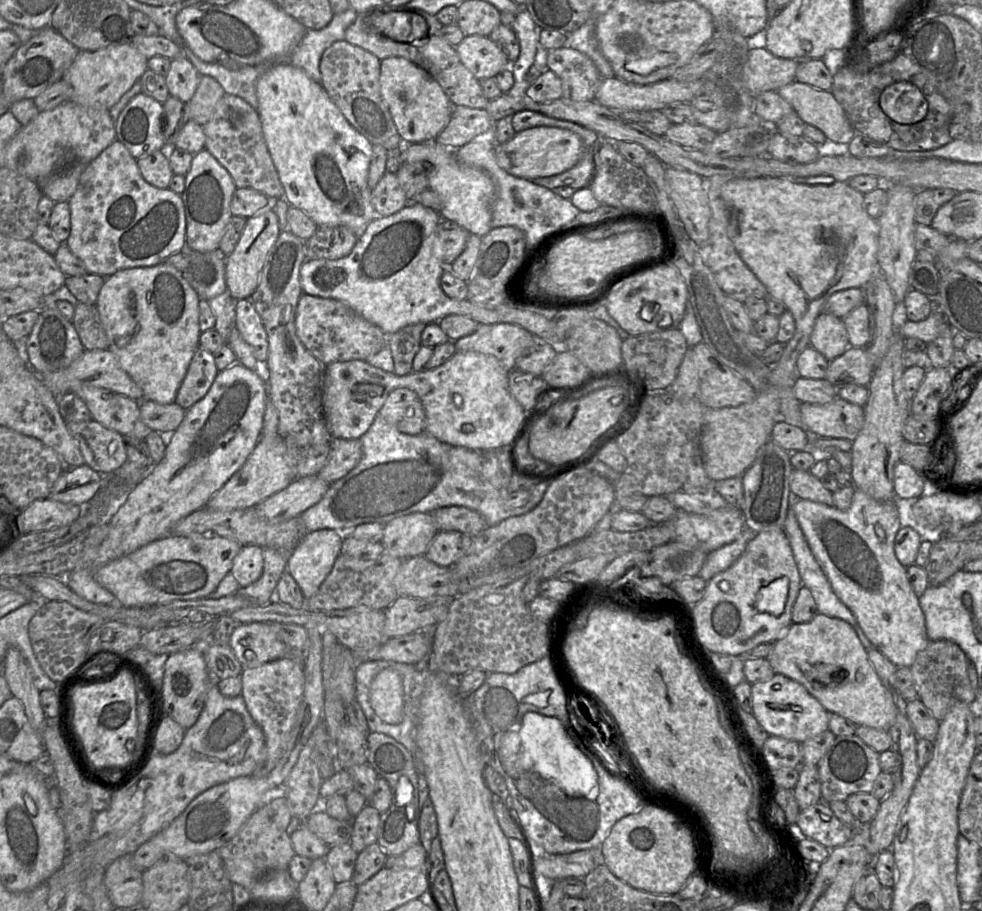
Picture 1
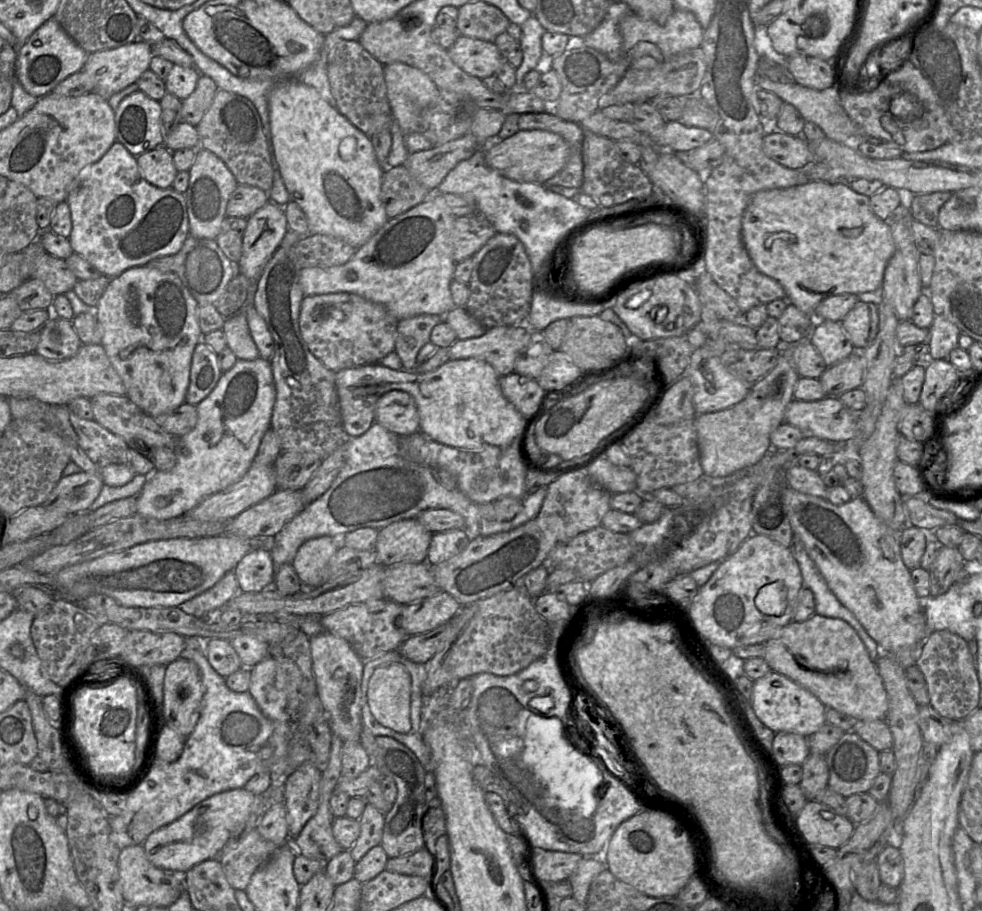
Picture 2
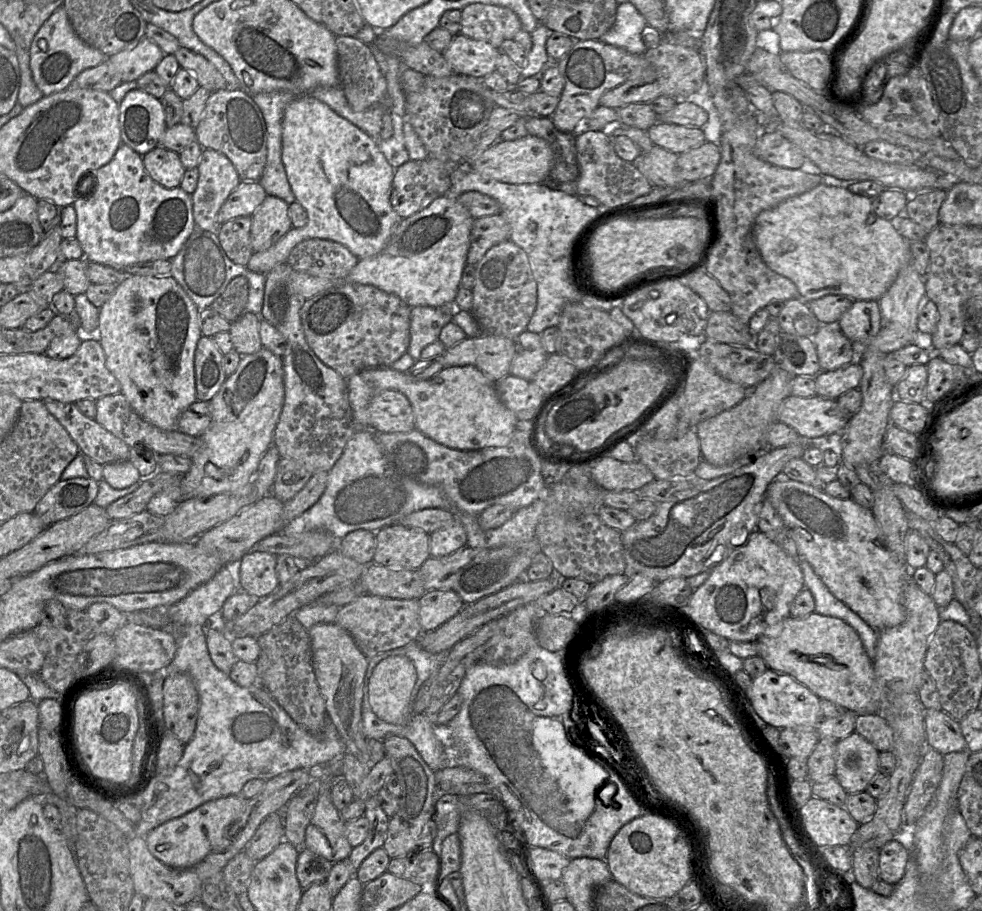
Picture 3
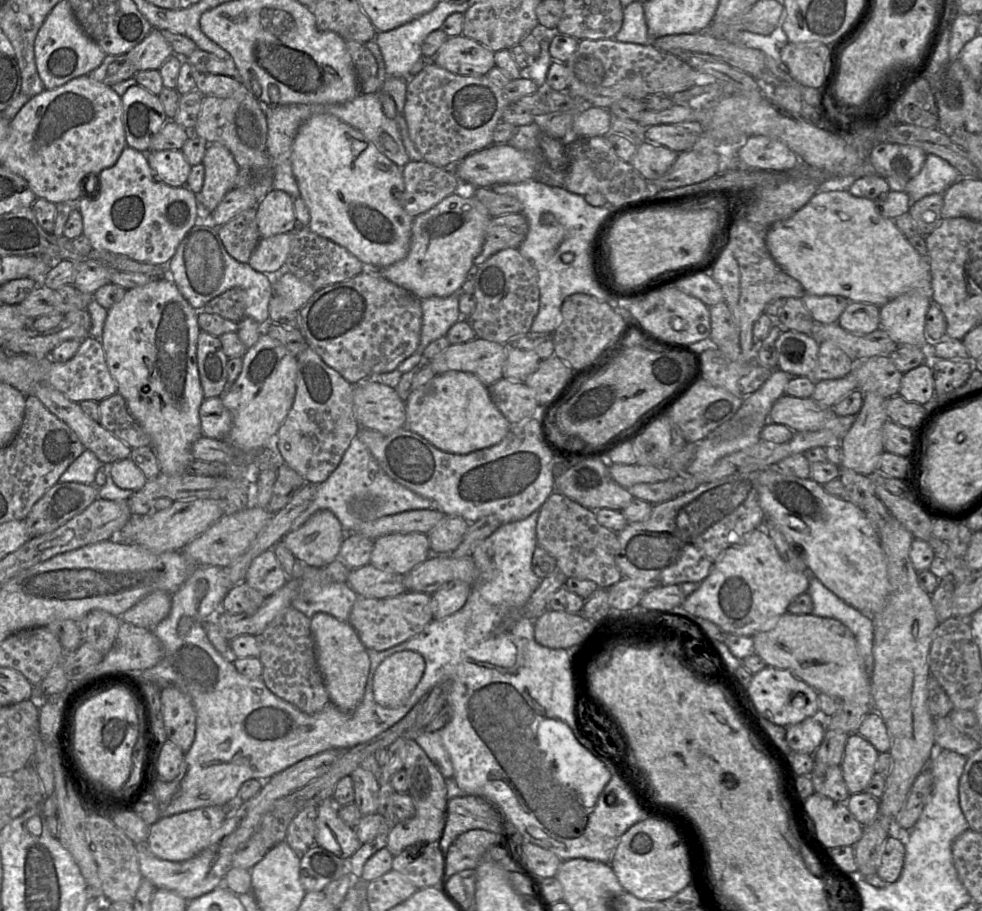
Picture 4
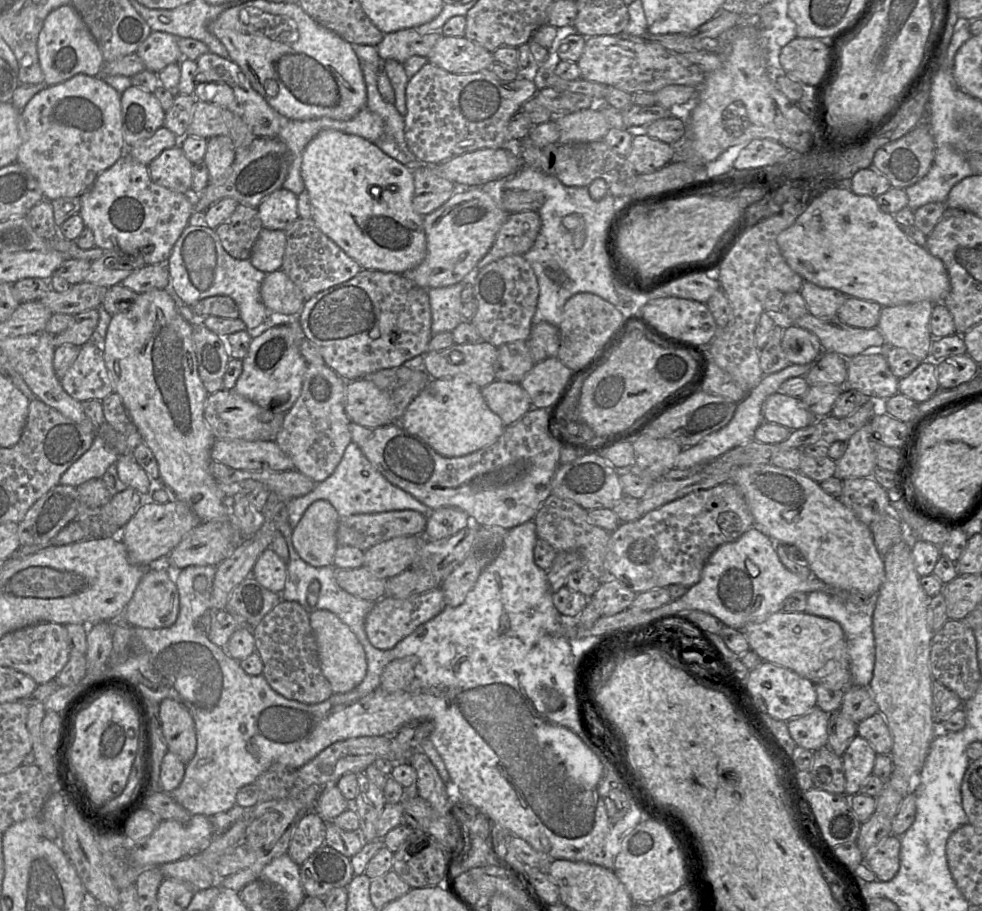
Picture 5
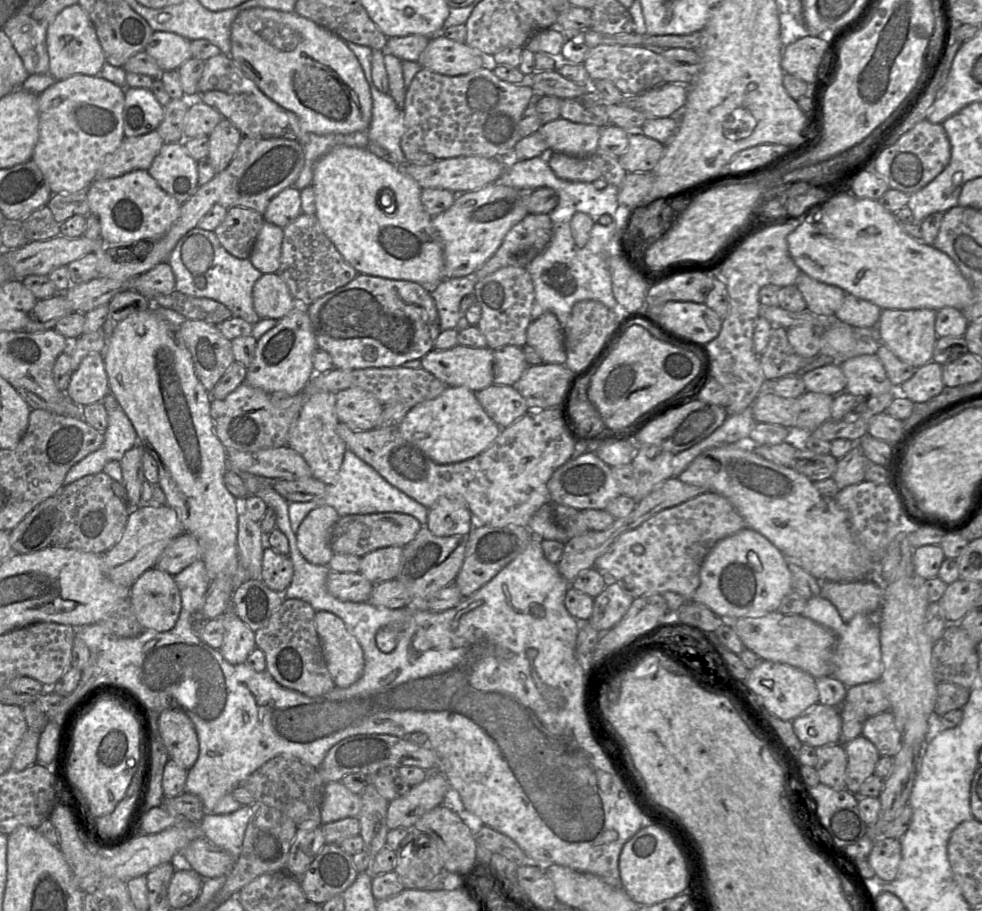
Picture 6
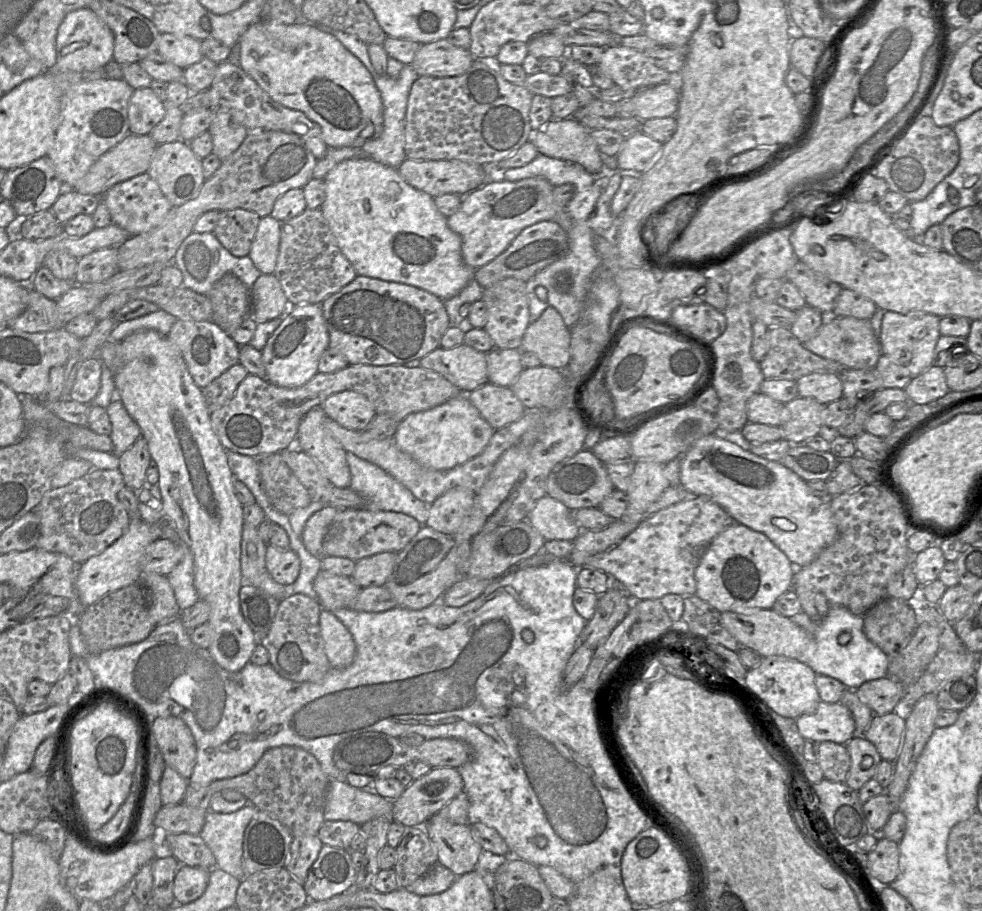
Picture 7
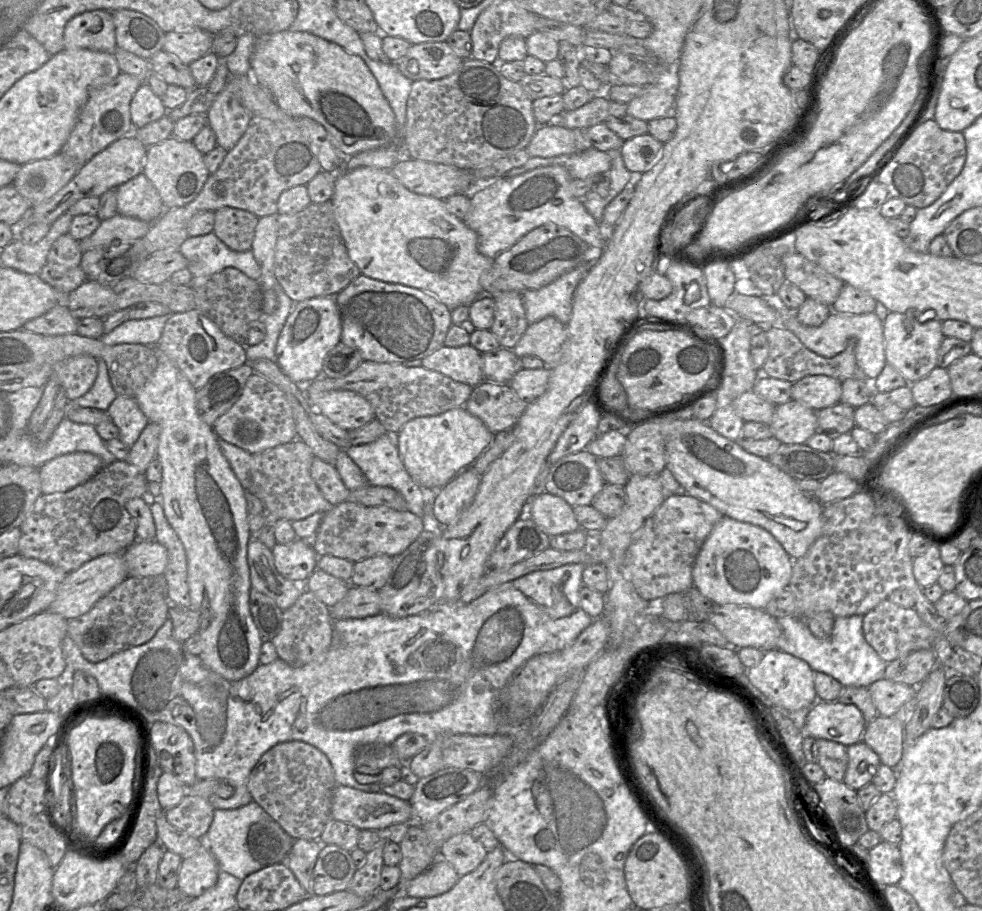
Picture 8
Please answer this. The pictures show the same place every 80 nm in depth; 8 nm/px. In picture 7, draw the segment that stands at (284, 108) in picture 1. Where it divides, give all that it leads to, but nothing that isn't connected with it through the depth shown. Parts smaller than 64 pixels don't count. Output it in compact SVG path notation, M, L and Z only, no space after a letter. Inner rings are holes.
M372 158L347 159L335 165L325 175L323 180L325 184L325 199L320 207L321 213L333 234L339 249L352 264L357 275L415 286L430 292L443 301L456 296L472 279L474 279L474 272L476 269L466 265L462 258L461 237L448 227L447 217L438 211L434 203L434 197L426 192L417 190L408 184L401 177L397 168L389 167ZM269 216L261 217L248 254L262 274L274 274L280 246L281 222Z

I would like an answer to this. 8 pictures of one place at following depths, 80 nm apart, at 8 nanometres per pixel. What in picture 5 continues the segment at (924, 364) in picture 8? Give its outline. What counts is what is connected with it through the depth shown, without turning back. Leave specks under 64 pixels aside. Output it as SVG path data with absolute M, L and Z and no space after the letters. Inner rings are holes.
M924 300L898 306L882 307L877 328L886 346L906 349L920 361L930 359L933 336L929 329L935 303Z

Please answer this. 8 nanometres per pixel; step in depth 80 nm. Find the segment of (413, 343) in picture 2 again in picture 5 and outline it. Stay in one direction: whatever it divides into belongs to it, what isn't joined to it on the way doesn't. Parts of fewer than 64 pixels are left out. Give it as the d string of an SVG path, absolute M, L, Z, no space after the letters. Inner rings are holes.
M459 282L451 286L427 290L433 335L452 332L461 322L470 321L462 315L463 302L461 294L465 286L465 282Z

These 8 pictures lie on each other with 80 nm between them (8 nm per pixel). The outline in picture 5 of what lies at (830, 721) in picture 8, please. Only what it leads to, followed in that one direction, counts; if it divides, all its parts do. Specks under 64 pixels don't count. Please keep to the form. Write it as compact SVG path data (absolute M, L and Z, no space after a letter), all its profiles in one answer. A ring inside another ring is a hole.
M817 706L806 714L787 721L787 727L797 746L816 751L827 745L829 714Z

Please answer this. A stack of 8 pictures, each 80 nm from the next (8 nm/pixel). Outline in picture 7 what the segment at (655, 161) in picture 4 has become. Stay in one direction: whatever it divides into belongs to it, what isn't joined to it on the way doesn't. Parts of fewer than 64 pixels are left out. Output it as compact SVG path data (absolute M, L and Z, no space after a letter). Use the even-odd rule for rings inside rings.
M641 131L626 137L620 152L616 156L618 169L644 173L656 161L662 151L662 146L663 143Z

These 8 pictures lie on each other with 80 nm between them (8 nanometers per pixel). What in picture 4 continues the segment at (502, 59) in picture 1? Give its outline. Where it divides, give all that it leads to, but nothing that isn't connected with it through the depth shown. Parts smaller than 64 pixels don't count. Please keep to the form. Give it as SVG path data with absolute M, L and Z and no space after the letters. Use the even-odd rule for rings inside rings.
M463 35L448 37L433 56L432 62L464 76L487 75L496 66L493 51Z

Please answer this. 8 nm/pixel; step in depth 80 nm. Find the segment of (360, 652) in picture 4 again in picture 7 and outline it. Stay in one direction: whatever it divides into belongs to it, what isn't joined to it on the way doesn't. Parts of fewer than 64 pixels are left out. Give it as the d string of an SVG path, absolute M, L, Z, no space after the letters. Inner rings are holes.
M322 609L319 615L321 636L324 650L331 667L345 668L354 660L356 646L353 637L346 626L329 610Z

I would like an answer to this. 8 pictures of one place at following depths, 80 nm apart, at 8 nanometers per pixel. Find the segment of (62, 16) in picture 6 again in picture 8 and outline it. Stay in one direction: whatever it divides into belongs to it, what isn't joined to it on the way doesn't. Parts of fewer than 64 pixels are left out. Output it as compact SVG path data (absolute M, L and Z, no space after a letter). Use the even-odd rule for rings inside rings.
M93 10L74 16L65 26L63 39L64 49L114 53L117 45L112 13Z

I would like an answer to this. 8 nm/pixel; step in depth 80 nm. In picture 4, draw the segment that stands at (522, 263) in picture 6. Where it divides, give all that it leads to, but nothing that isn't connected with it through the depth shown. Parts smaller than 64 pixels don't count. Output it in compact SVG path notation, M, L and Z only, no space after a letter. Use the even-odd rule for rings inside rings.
M522 213L492 217L486 230L482 250L474 259L474 265L478 268L501 250L518 249L527 236L528 228L527 219Z

